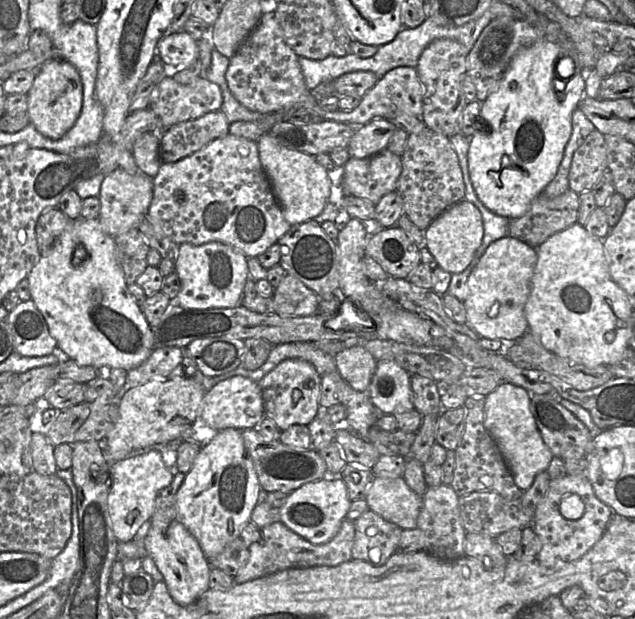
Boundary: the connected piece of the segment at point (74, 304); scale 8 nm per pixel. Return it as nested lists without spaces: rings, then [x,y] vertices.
[[[73,219],[48,254],[41,256],[27,280],[31,300],[43,315],[51,336],[57,342],[56,349],[64,358],[99,371],[111,368],[129,371],[147,360],[154,350],[151,326],[128,290],[115,240],[104,231],[99,219]]]

